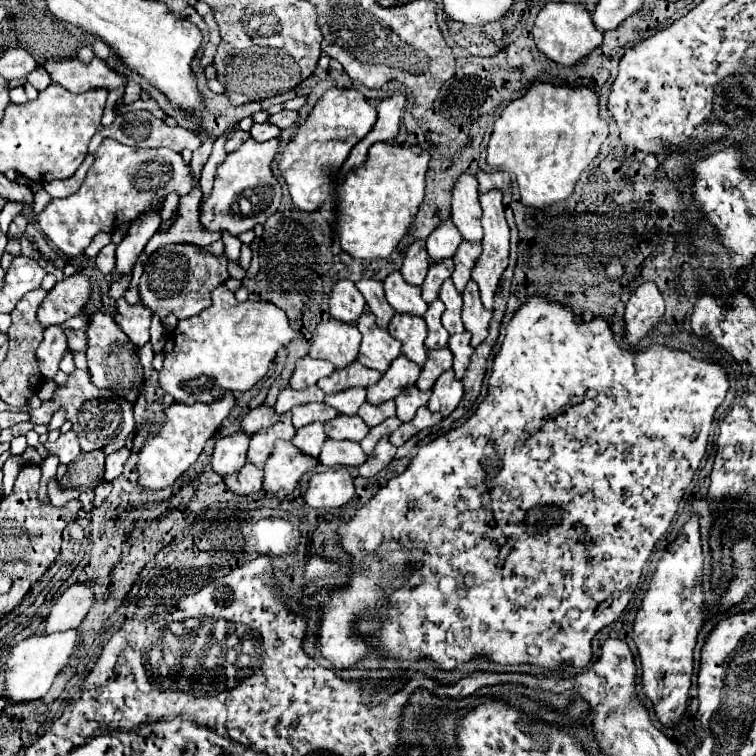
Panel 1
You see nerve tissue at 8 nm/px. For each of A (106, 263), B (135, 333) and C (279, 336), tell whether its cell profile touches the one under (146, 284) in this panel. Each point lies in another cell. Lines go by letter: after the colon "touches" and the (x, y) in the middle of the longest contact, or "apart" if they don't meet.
A: apart
B: touches (146, 307)
C: touches (208, 304)

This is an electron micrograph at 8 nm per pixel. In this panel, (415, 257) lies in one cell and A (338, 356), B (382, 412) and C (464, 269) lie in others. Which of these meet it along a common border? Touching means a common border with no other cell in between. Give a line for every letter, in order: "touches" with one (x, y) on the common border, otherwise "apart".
A: apart
B: apart
C: apart

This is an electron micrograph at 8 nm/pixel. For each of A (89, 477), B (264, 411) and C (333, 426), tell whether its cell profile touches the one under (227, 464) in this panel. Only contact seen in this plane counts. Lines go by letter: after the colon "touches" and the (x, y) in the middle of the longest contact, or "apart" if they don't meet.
A: apart
B: touches (244, 431)
C: apart

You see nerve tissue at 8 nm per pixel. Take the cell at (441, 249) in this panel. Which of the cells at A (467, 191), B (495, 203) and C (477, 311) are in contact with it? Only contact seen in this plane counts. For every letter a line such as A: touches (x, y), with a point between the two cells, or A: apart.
A: touches (456, 227)
B: apart
C: apart

